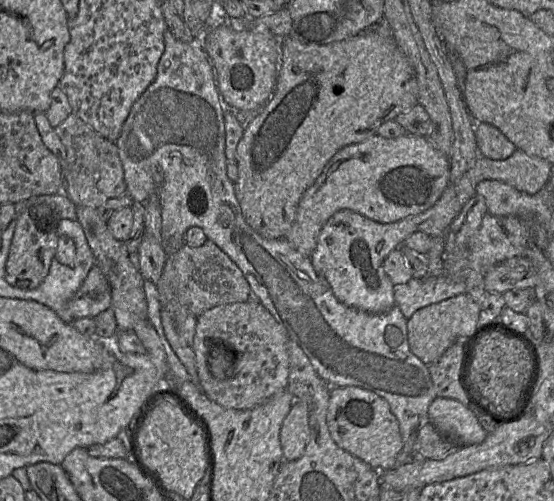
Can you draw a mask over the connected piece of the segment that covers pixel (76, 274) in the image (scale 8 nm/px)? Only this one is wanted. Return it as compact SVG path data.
M59 219L57 226L58 236L67 236L73 240L75 244L75 260L72 266L65 266L57 262L54 258L51 261L47 276L42 283L35 289L26 290L26 293L32 295L28 297L28 301L35 301L52 309L61 320L71 323L75 320L69 311L68 304L71 298L76 294L84 280L86 279L90 269L96 263L96 259L88 245L84 231L77 220Z

